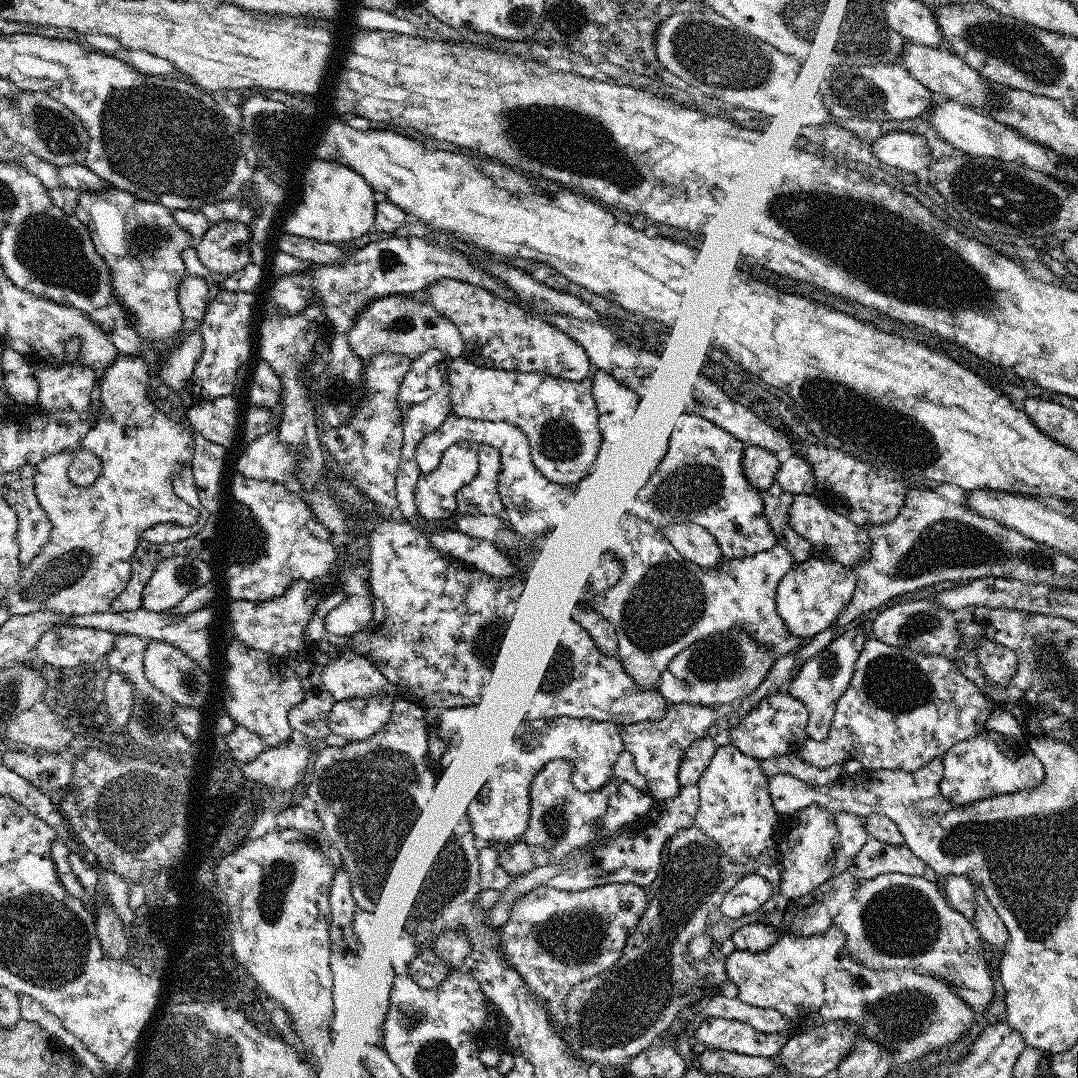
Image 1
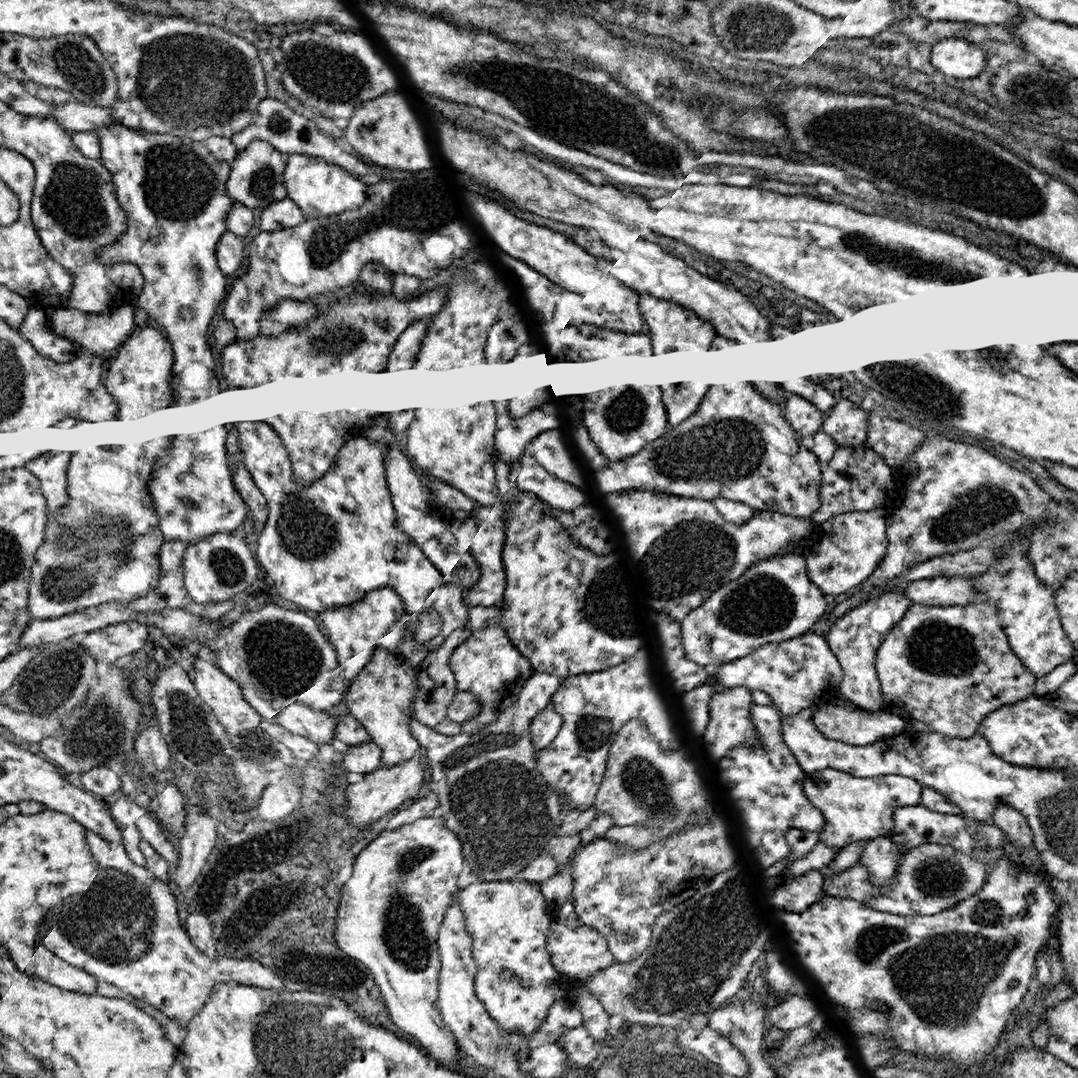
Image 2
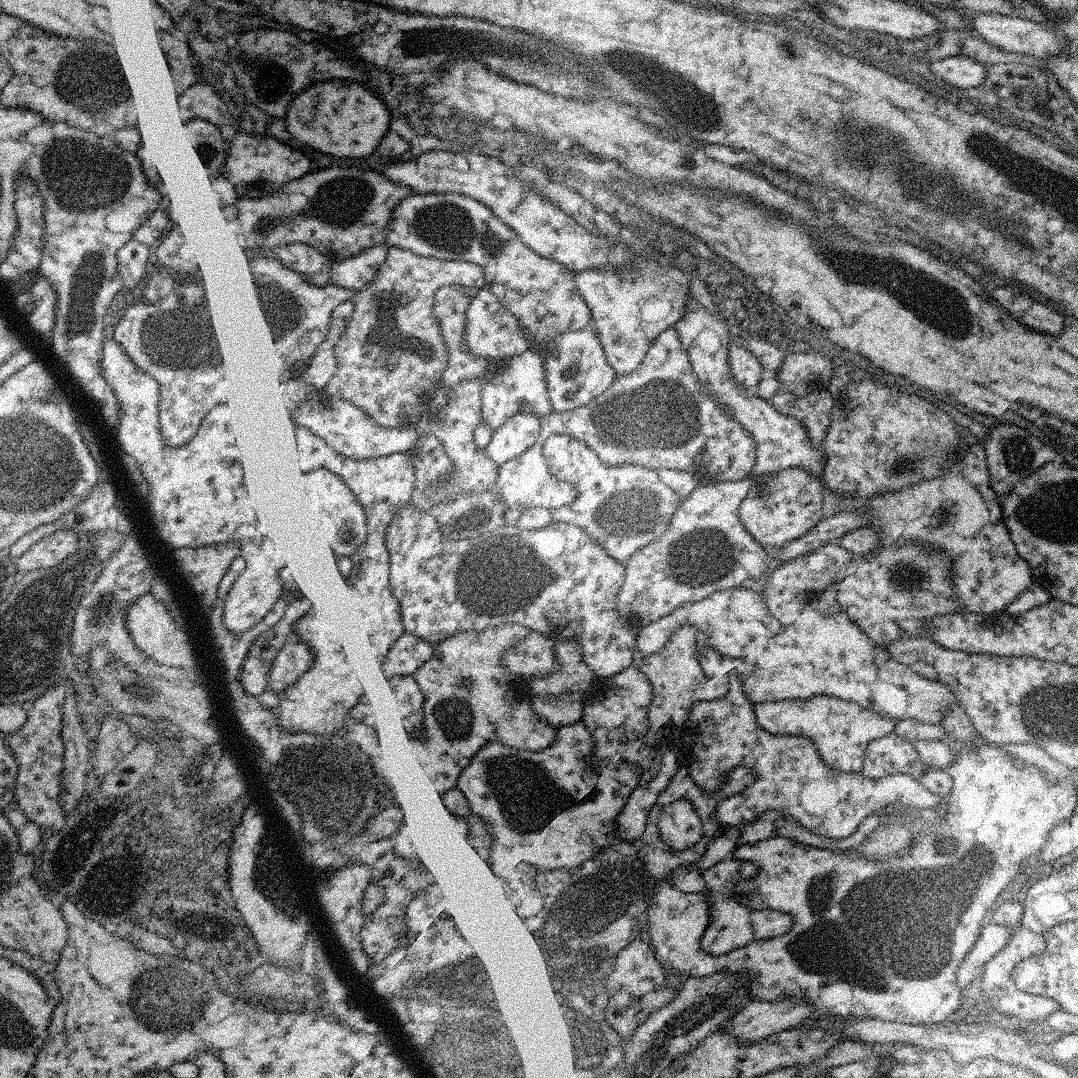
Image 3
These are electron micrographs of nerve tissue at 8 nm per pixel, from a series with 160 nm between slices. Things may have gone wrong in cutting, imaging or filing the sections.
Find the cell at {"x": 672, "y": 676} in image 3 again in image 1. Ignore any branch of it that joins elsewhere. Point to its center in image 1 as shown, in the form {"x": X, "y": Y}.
{"x": 697, "y": 757}

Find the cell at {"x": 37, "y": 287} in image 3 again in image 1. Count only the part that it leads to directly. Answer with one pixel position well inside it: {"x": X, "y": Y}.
{"x": 84, "y": 567}

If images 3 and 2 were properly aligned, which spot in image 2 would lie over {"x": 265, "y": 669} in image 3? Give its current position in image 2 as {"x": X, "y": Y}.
{"x": 440, "y": 702}

